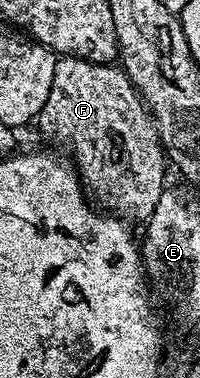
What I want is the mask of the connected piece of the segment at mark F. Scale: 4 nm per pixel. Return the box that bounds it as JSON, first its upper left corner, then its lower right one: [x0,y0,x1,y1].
[39,57,166,222]

